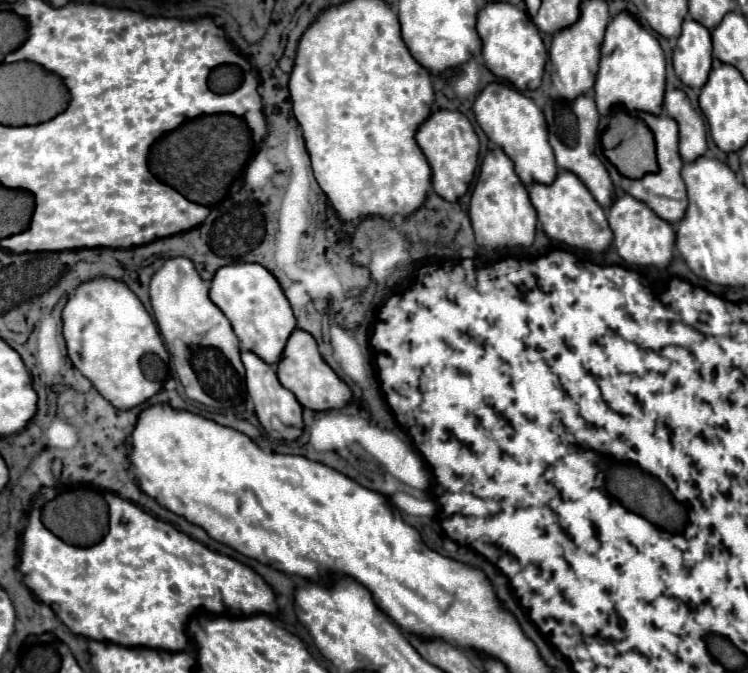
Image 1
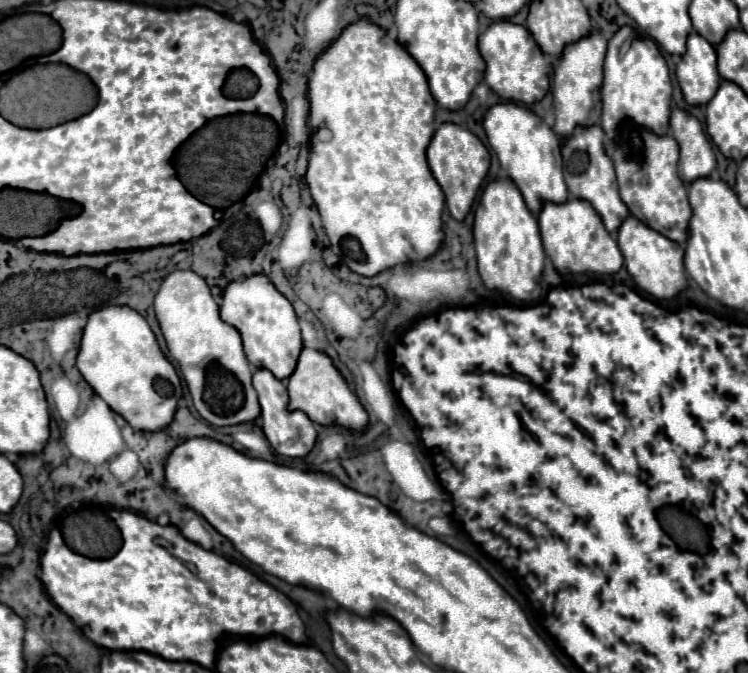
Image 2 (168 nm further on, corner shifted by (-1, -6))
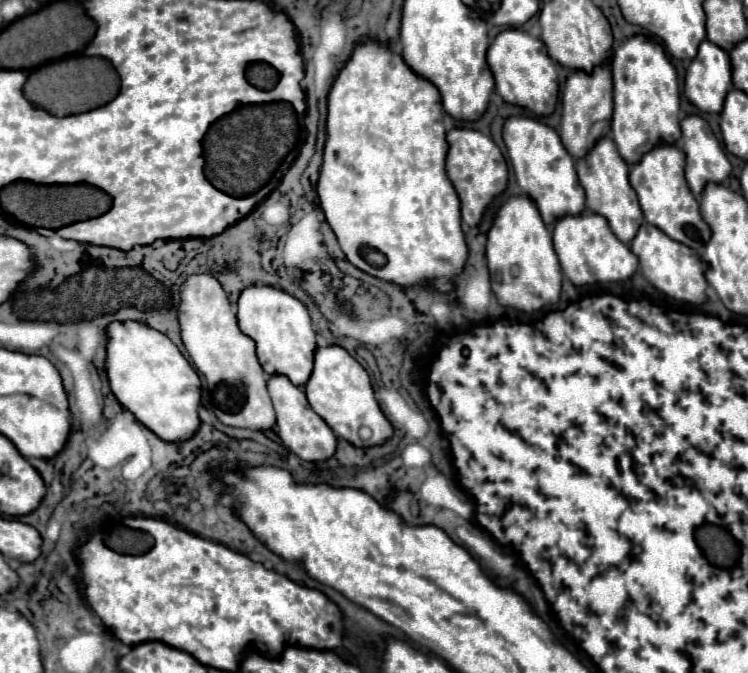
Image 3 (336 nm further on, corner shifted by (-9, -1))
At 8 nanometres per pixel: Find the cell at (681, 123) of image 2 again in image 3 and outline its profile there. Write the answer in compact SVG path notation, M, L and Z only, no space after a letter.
M692 114L686 116L680 126L680 148L686 154L686 180L694 196L700 198L702 186L706 182L724 182L732 166L704 118Z

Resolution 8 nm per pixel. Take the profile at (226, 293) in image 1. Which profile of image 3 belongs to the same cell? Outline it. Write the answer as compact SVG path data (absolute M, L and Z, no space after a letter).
M248 286L238 298L238 326L256 342L256 356L264 372L284 374L296 386L306 384L312 374L316 336L300 300L274 286Z

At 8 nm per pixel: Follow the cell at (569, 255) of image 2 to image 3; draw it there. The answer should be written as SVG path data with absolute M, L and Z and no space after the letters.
M584 210L578 216L562 216L554 222L554 250L558 254L564 276L576 284L594 284L594 282L618 282L628 280L636 266L638 258L634 258L628 244L618 240L618 236L610 230L604 216Z

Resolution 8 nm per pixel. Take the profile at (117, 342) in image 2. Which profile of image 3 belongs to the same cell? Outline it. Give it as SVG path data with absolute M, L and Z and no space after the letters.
M136 320L110 322L106 336L106 376L118 402L162 440L178 442L190 438L200 424L200 378L176 344Z

